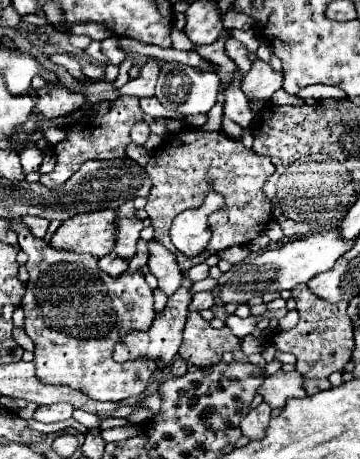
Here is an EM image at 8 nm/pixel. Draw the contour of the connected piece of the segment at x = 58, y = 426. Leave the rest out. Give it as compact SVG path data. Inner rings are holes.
M74 418L55 423L49 423L49 425L45 425L45 423L39 423L39 421L31 419L31 421L29 421L29 425L31 425L31 429L37 429L37 431L41 431L41 433L57 433L57 431L64 431L69 428L76 429L83 434L88 431L85 426L77 422Z

